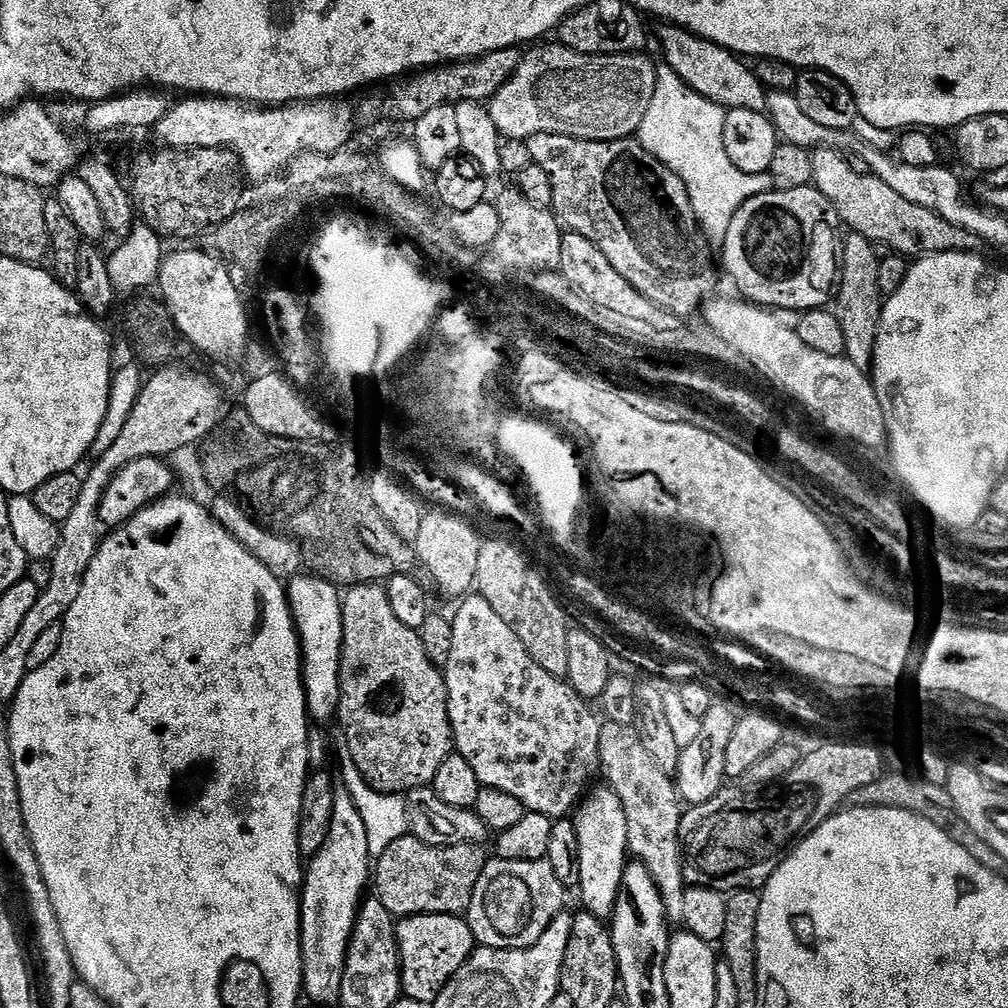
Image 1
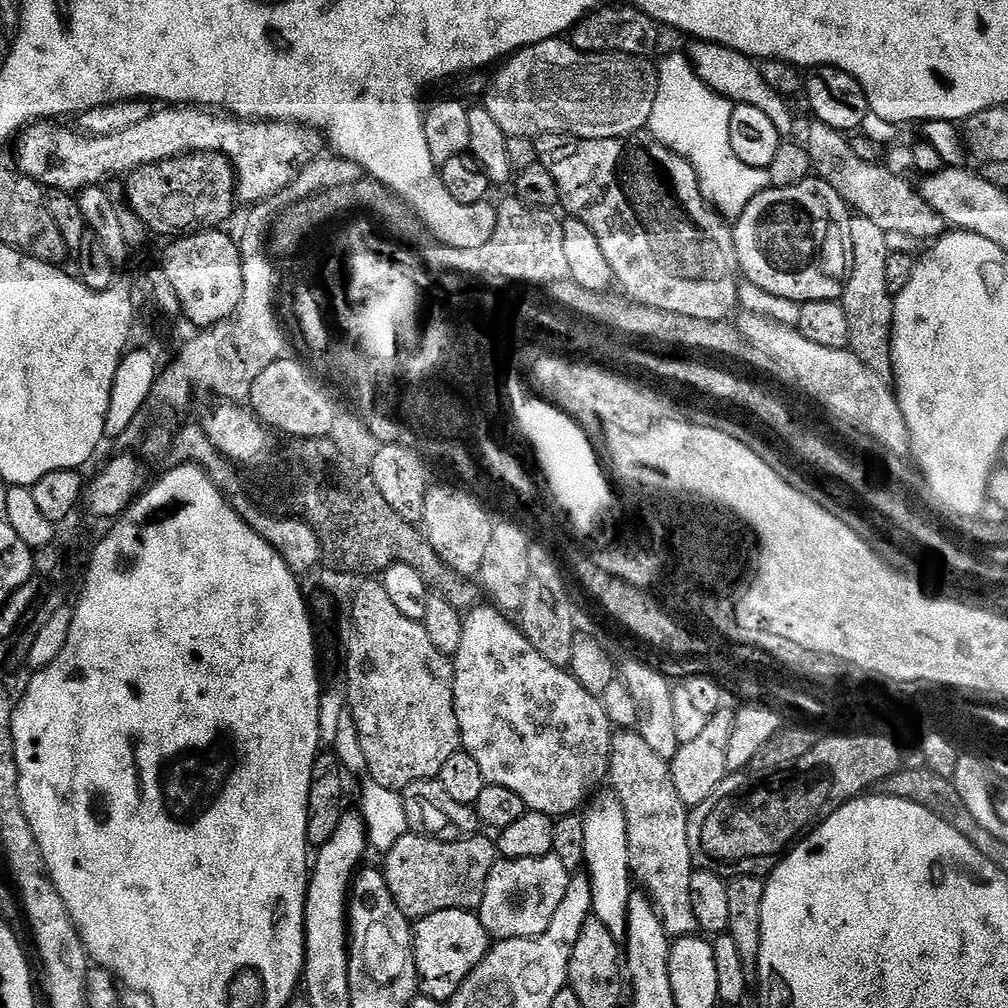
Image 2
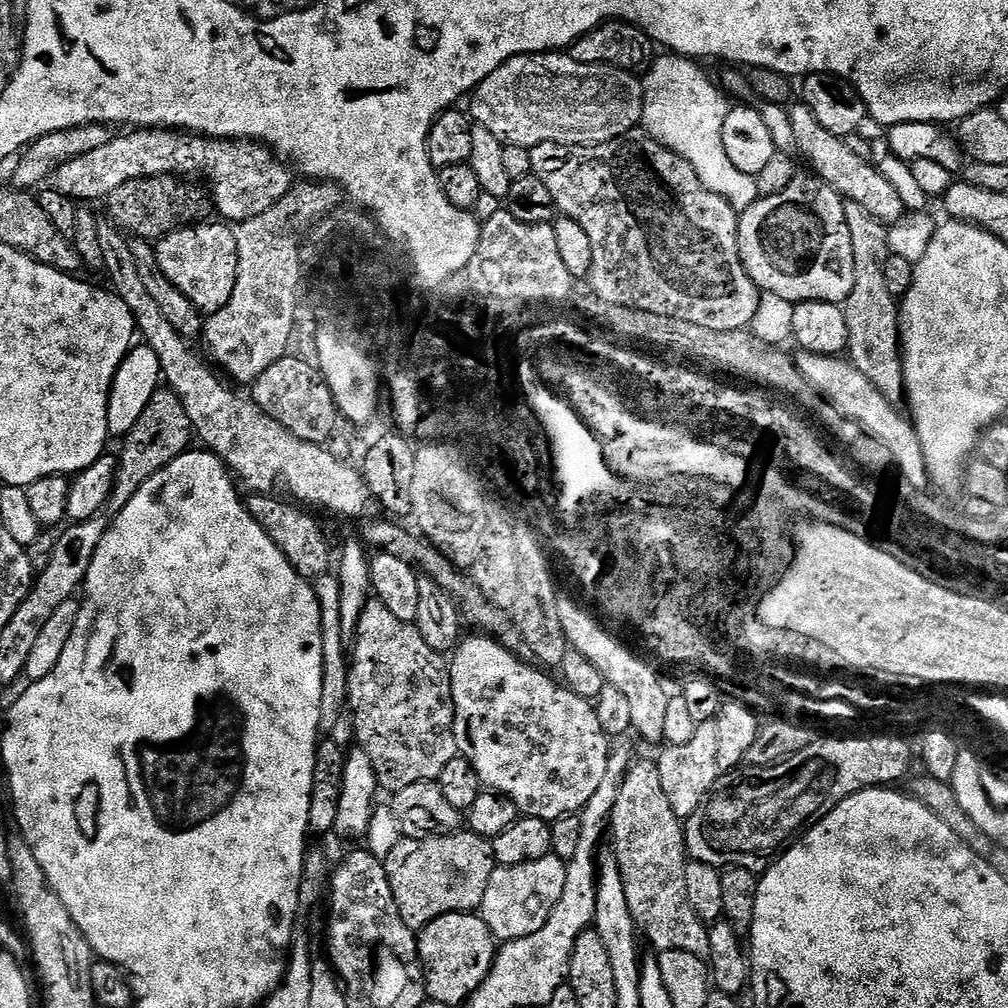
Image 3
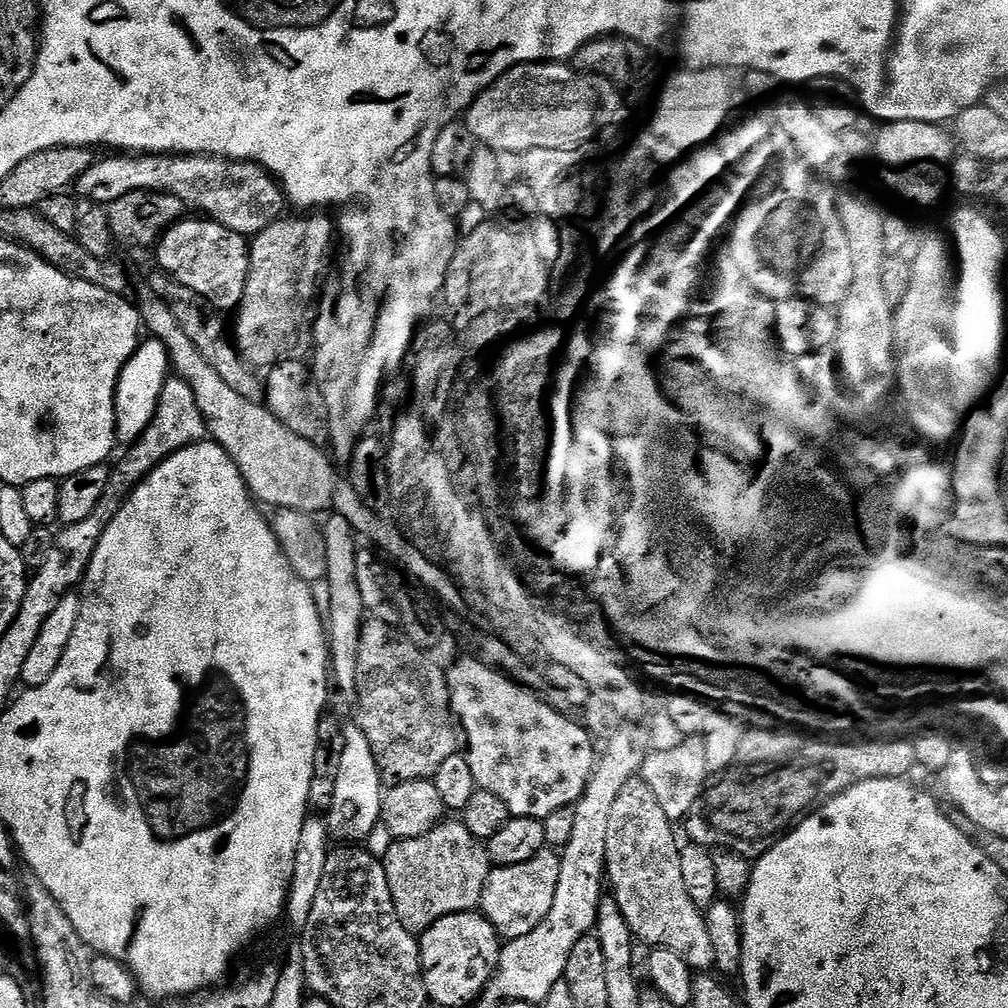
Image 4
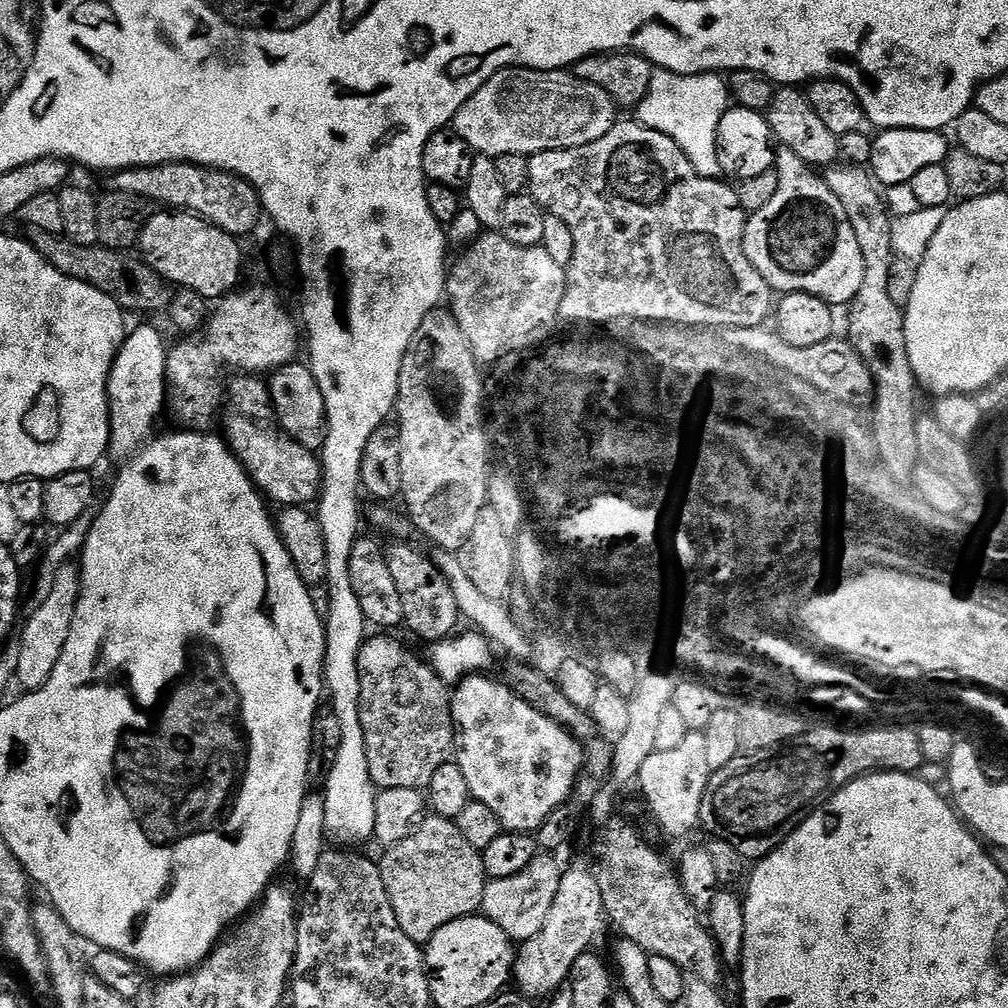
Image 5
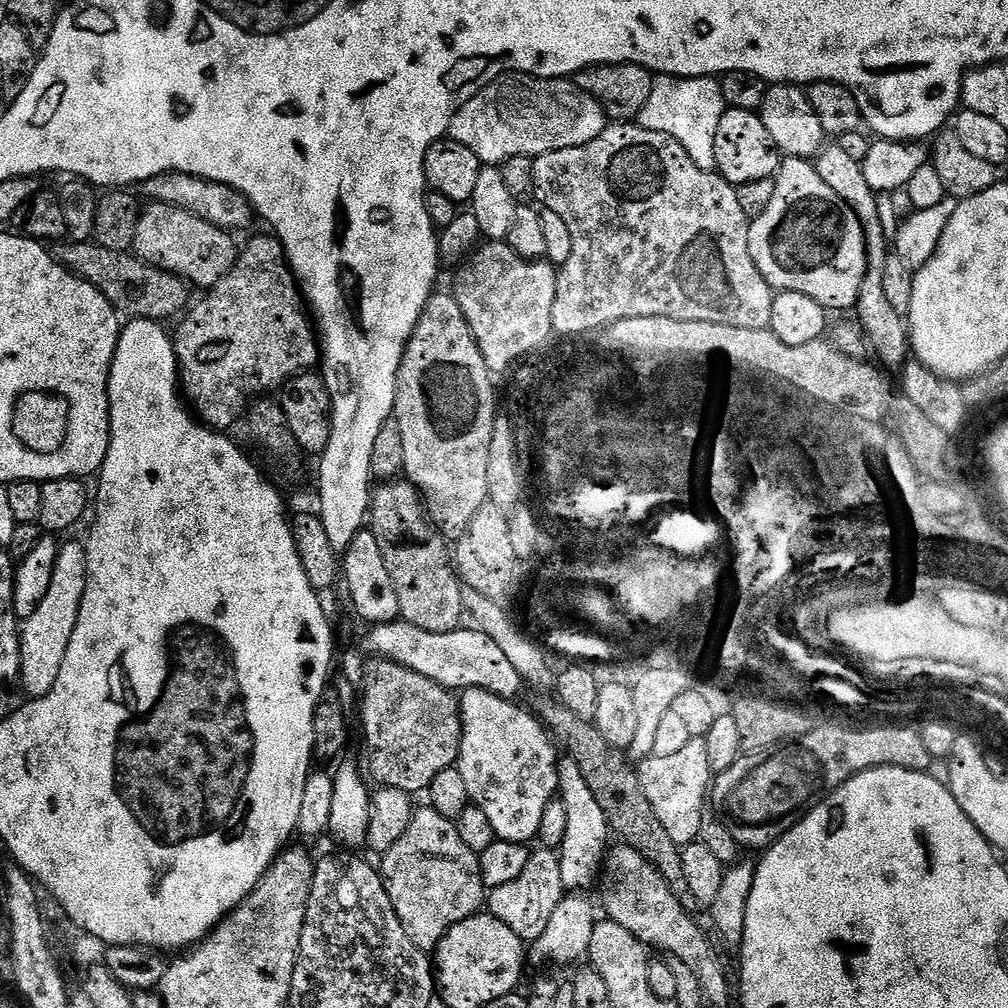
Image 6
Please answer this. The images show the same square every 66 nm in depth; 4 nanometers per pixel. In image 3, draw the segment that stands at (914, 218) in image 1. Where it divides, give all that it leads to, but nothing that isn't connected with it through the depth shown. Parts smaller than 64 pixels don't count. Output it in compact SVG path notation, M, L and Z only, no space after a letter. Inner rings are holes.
M803 102L793 103L787 111L794 133L797 134L799 155L808 159L808 164L812 167L809 169L815 175L830 184L849 205L857 204L864 211L861 213L865 217L877 220L885 226L891 226L905 216L906 209L899 194L882 176L875 163L862 161L861 158L850 154L844 143L824 130L818 118L810 114L810 110Z

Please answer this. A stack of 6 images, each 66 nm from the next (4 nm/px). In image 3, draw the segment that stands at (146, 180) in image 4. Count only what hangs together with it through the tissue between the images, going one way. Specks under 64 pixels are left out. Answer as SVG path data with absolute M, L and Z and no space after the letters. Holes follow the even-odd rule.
M141 128L125 132L128 132L125 136L113 135L106 145L61 165L51 173L51 187L57 192L66 194L66 198L77 202L83 202L83 200L104 202L110 194L114 194L114 190L118 190L118 186L126 186L126 182L131 180L158 178L159 176L177 178L201 176L202 179L208 180L207 191L210 193L210 204L215 215L217 212L220 215L217 217L221 221L231 222L233 225L240 224L246 219L256 218L258 214L264 214L290 189L288 172L283 168L285 165L279 159L274 158L273 153L267 147L259 143L243 140L213 140L210 136L197 136L183 130L166 128Z

